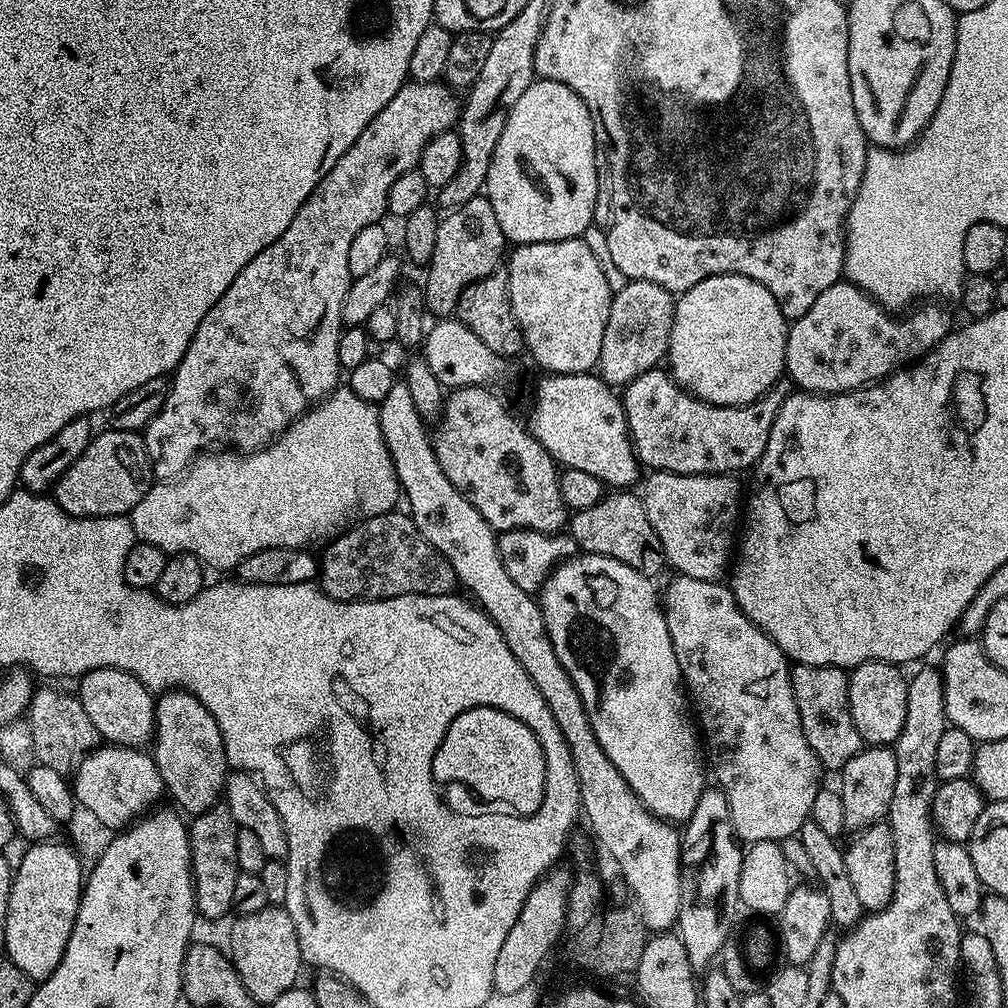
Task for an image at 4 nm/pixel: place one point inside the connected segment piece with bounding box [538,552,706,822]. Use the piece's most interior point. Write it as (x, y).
(606, 622)

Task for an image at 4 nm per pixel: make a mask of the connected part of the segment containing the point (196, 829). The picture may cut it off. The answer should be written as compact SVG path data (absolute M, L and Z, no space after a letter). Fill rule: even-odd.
M218 802L202 815L193 817L189 825L193 888L196 908L203 919L206 917L216 920L232 909L234 885L240 872L237 840L239 829L231 810L224 802Z

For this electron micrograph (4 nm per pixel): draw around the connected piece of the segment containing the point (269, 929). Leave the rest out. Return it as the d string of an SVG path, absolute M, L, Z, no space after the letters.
M269 906L256 914L236 916L232 924L232 952L230 959L236 973L242 978L248 993L260 1006L271 1006L274 998L297 987L302 969L298 934L287 908Z

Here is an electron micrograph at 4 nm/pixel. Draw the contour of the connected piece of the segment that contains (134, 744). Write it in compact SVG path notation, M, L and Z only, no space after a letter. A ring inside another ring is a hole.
M95 668L79 677L78 684L82 706L90 722L94 722L101 741L121 748L143 749L153 739L156 731L156 700L147 686L138 682L138 678L121 668Z

